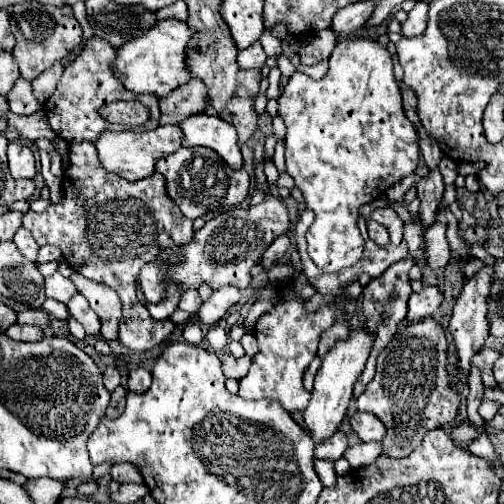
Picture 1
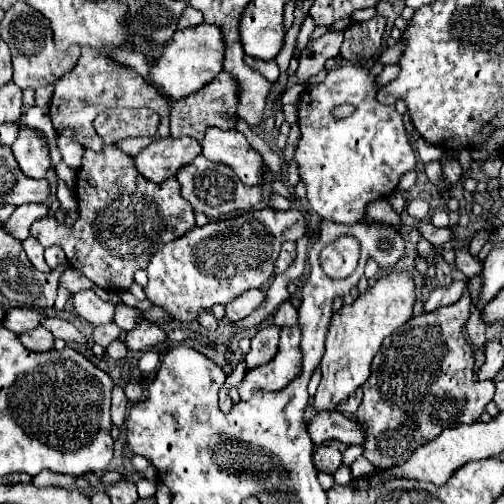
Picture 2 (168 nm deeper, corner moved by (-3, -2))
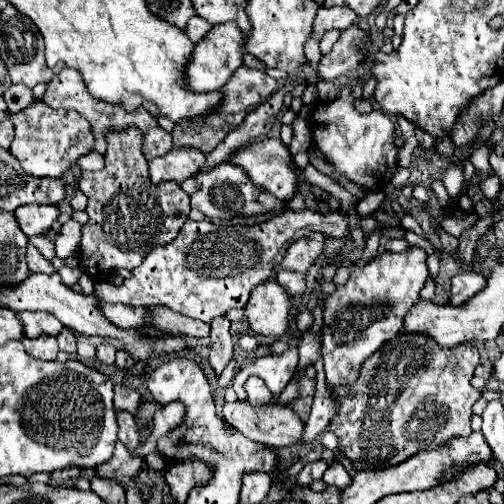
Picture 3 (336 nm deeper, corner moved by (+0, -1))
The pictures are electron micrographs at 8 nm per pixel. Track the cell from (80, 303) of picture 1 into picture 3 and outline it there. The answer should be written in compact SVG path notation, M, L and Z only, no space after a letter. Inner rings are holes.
M100 343L100 345L96 347L96 357L98 357L98 361L102 361L102 363L106 363L106 365L112 365L114 359L116 359L116 349L114 349L114 345L110 345L110 343Z

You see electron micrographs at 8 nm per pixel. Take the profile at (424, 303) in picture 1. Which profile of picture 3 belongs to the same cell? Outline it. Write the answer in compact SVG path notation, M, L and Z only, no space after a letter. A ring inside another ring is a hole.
M462 271L452 279L452 291L450 291L450 303L462 305L470 297L474 297L478 291L486 287L486 277L476 271Z

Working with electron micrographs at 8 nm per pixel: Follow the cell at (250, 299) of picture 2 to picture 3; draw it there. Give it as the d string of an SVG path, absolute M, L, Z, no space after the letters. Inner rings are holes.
M276 279L262 283L252 291L252 299L244 309L254 333L268 337L284 337L288 331L288 313L292 309L292 295L278 285Z

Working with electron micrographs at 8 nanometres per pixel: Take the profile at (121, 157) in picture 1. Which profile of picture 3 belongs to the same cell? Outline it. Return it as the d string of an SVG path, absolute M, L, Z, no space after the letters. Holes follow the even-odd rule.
M170 149L168 155L160 159L152 159L150 165L150 179L154 185L164 181L176 181L182 183L198 173L198 169L204 165L206 155L196 149Z

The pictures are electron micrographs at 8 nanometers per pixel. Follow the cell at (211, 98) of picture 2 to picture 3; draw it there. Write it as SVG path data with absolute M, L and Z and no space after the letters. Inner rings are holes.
M242 65L232 75L232 79L222 87L224 103L220 105L220 111L216 115L212 115L212 119L206 119L204 123L180 123L174 127L174 131L172 131L174 147L196 147L208 155L228 135L228 131L236 129L244 121L250 107L258 107L260 103L264 103L276 91L276 87L278 87L278 81L268 77L264 71L250 69L250 67ZM266 83L268 83L268 87L266 87Z

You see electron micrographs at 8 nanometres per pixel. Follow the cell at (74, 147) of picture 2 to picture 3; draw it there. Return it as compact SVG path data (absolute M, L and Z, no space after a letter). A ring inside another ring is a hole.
M94 151L92 155L84 155L84 159L80 159L78 165L82 171L100 171L104 167L104 157Z

